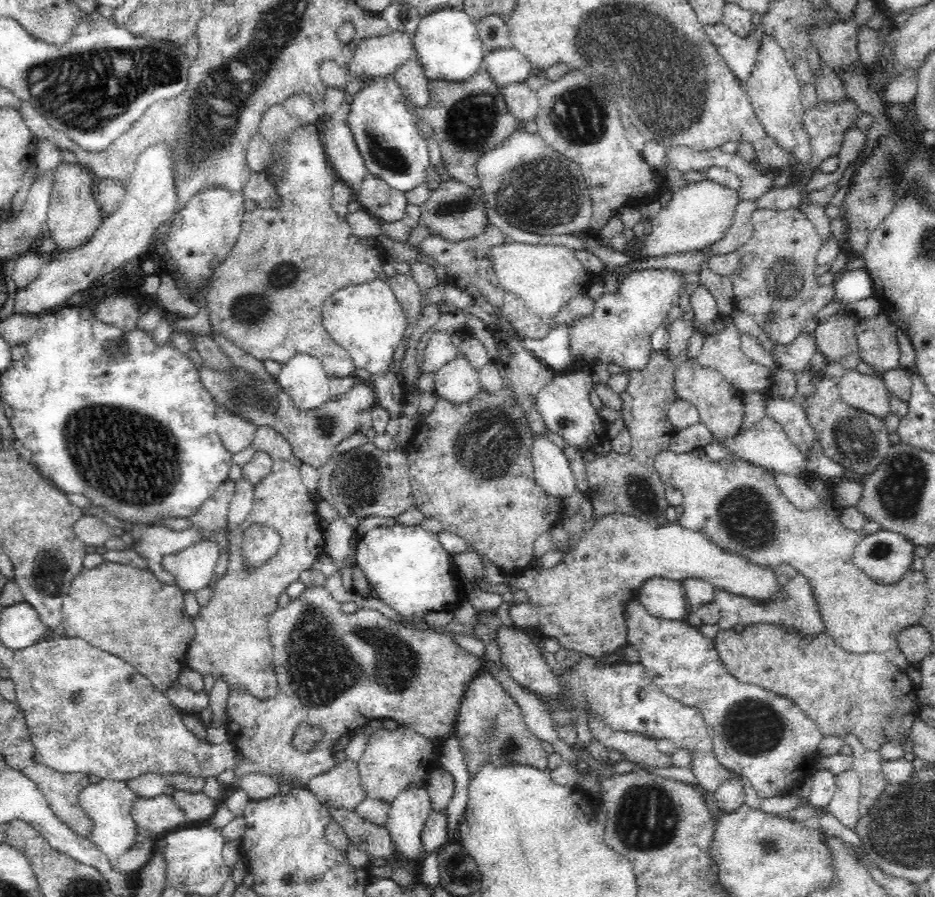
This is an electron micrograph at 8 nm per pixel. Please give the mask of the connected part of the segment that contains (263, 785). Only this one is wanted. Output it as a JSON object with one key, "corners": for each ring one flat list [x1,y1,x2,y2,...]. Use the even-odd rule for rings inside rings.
{"corners":[[224,770,216,778,218,778,218,782,232,784,232,786,238,786,240,790,246,790,246,796,252,800,266,800,270,796,276,796,278,788,280,788,274,778,262,776,262,774,252,774,246,778,234,778,232,770]]}

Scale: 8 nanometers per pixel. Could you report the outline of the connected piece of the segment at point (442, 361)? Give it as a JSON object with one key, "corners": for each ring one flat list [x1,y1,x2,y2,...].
{"corners":[[434,332,428,340,428,346,424,350,424,374,436,374,442,370,448,362,456,360,460,350,452,342,452,334,448,332]]}

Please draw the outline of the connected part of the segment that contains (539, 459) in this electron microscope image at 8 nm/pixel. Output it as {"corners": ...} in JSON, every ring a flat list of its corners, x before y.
{"corners":[[532,438,532,460,536,482,544,494,550,494,550,498,564,502,578,492,566,454,560,452,550,440]]}

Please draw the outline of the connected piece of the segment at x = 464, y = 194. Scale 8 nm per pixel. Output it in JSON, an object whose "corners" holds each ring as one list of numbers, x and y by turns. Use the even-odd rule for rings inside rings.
{"corners":[[446,180,438,182,438,188,432,192,430,200,420,206,420,218,414,222,414,226,424,226,430,230,432,236,440,236,448,242,460,242,468,238,476,238,486,232,488,226,492,226,488,214,486,214,486,198,482,188,472,188,460,180]]}

